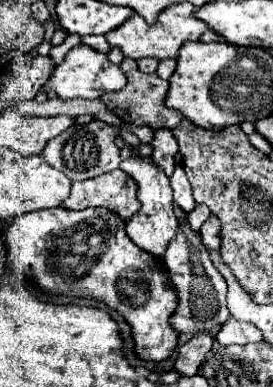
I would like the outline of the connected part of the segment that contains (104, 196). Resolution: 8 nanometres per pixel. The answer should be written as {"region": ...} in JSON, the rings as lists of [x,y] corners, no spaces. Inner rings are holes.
{"region":[[[115,169],[87,181],[75,181],[69,197],[61,203],[65,209],[103,207],[129,221],[141,207],[137,199],[137,183],[125,171]]]}

